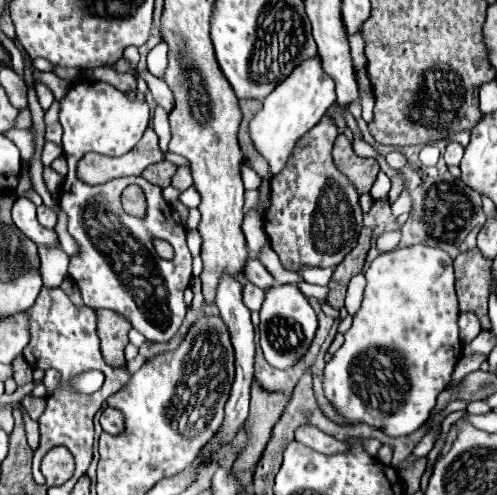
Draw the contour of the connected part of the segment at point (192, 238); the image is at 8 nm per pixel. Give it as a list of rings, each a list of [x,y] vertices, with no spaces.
[[[197,229],[187,230],[187,245],[193,257],[200,255],[202,239]]]

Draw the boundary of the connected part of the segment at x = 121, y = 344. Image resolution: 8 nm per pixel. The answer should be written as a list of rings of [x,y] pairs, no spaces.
[[[96,310],[98,314],[98,336],[104,360],[114,366],[124,366],[124,348],[128,344],[128,330],[132,324],[128,318],[114,310]]]

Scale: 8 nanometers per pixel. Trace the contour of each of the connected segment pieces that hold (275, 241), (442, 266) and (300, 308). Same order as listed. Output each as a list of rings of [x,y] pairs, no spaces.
[[[324,116],[306,136],[298,142],[298,152],[294,152],[294,160],[286,164],[286,168],[270,180],[270,208],[264,212],[264,230],[270,238],[272,250],[278,254],[282,266],[286,270],[300,270],[302,266],[326,268],[336,266],[340,260],[356,246],[358,232],[362,230],[362,210],[358,204],[358,192],[354,186],[334,168],[332,162],[332,144],[338,136],[338,126],[332,118]]]
[[[408,246],[380,254],[366,270],[364,302],[354,316],[352,328],[344,334],[342,348],[324,368],[322,388],[328,402],[350,424],[362,422],[382,430],[386,436],[408,436],[418,430],[436,404],[436,396],[446,388],[460,358],[458,300],[454,290],[452,258],[430,246]]]
[[[274,284],[266,290],[266,298],[260,308],[260,346],[268,364],[288,368],[298,362],[308,350],[316,328],[316,314],[296,284]]]

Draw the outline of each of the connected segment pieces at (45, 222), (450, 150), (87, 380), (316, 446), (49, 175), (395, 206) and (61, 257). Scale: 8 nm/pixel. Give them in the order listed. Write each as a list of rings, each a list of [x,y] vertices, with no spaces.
[[[38,206],[38,222],[46,228],[54,228],[56,226],[56,212],[50,210],[48,206]]]
[[[450,142],[450,144],[446,146],[444,160],[446,160],[446,164],[460,164],[462,154],[464,154],[464,148],[462,148],[458,142]]]
[[[97,370],[77,375],[72,380],[74,390],[79,393],[92,394],[98,391],[104,383],[104,375]]]
[[[300,426],[296,430],[296,440],[310,446],[316,452],[322,452],[322,454],[340,454],[340,452],[350,450],[348,442],[338,442],[336,438],[324,434],[316,426]]]
[[[50,166],[44,168],[44,180],[46,180],[46,186],[48,190],[54,194],[60,190],[60,184],[62,184],[62,176],[58,172],[54,172]]]
[[[402,190],[400,196],[396,198],[396,202],[392,202],[392,216],[398,218],[400,214],[410,212],[410,210],[412,210],[412,198],[410,198],[408,190]]]
[[[40,248],[40,274],[42,274],[42,282],[46,288],[54,288],[60,286],[64,276],[66,276],[66,268],[68,268],[68,254],[62,248]]]

